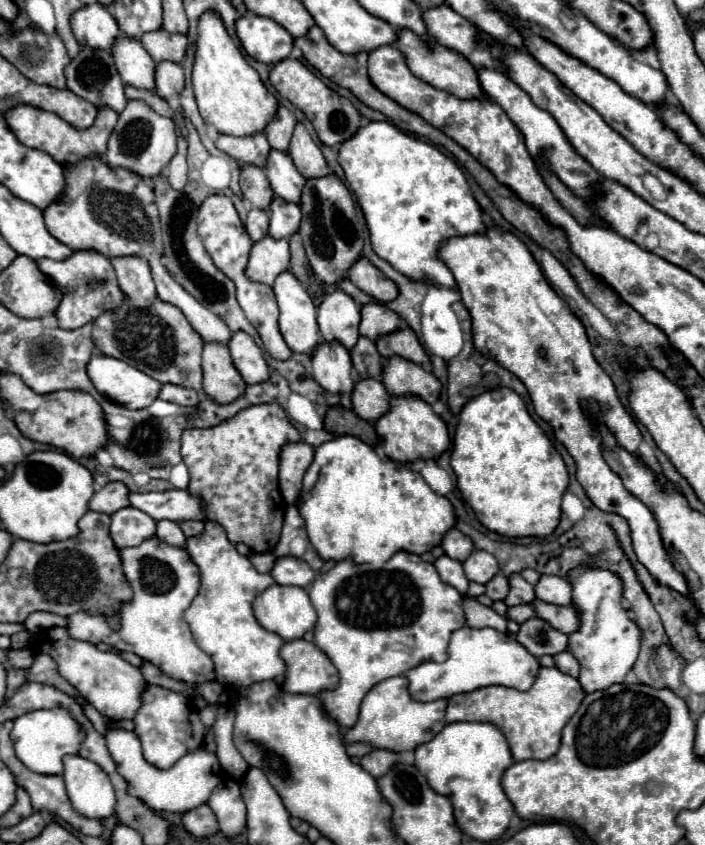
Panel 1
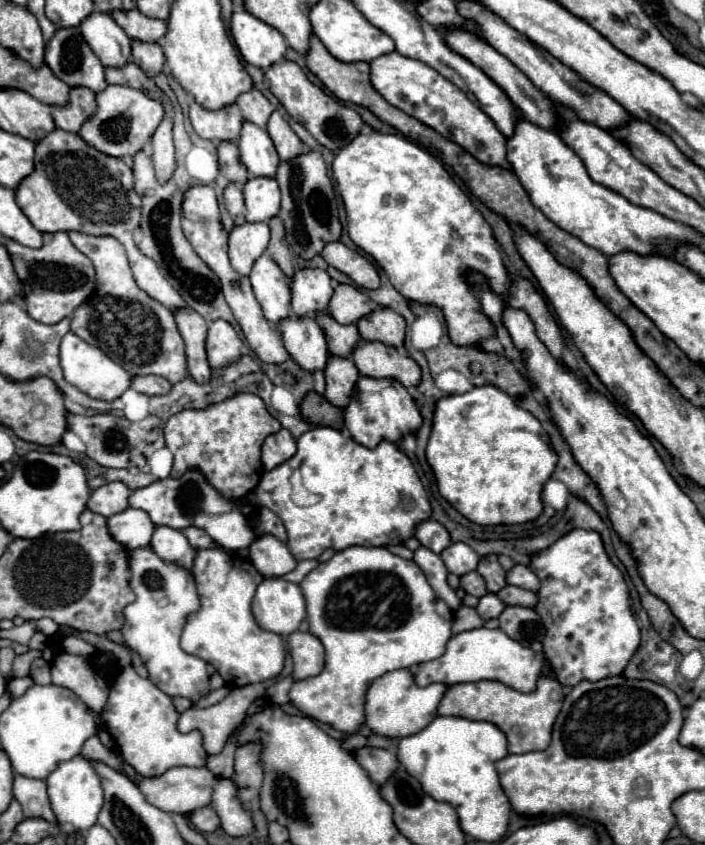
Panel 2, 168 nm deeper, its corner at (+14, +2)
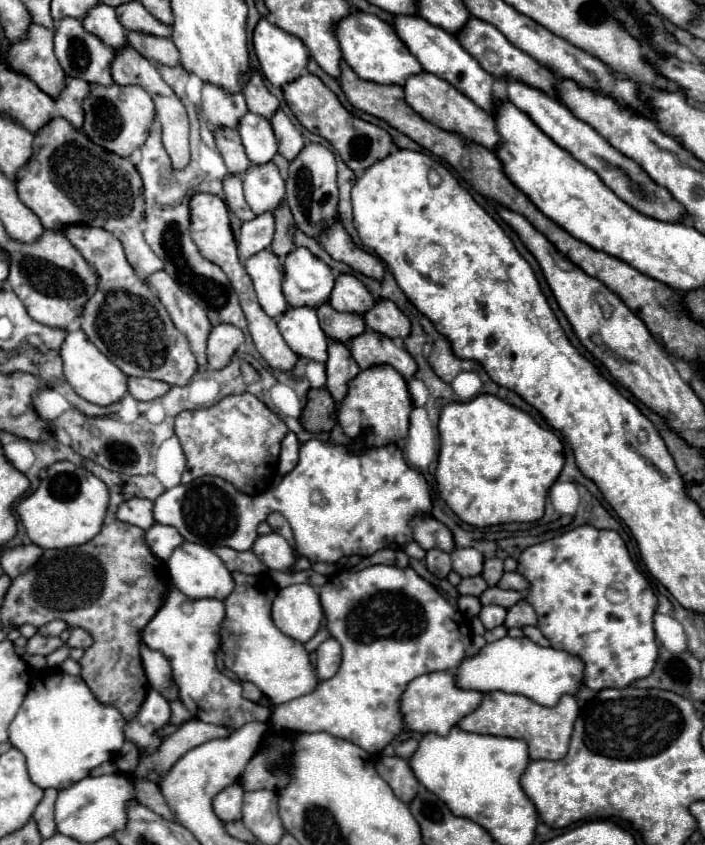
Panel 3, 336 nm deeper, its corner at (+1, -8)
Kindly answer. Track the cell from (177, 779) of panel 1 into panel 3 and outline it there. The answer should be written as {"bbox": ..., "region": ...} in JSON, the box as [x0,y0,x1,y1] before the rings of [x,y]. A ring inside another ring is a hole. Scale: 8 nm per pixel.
{"bbox":[213,783,243,823],"region":[[[239,783],[223,789],[215,799],[213,799],[213,809],[215,813],[219,815],[219,819],[223,823],[229,823],[229,821],[237,821],[241,819],[243,811],[243,787]]]}

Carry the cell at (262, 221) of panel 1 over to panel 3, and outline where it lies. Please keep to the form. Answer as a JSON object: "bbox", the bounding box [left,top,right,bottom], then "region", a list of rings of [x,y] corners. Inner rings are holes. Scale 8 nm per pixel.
{"bbox":[223,175,255,221],"region":[[[227,175],[223,179],[223,193],[225,193],[225,203],[241,221],[247,221],[251,219],[251,215],[255,215],[251,207],[247,207],[247,201],[243,197],[241,175]]]}

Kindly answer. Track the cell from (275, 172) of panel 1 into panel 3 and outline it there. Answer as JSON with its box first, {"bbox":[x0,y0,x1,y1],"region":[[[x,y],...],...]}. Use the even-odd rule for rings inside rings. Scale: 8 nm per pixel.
{"bbox":[239,113,277,163],"region":[[[245,113],[239,121],[239,135],[251,163],[267,163],[277,153],[277,139],[271,123],[255,113]]]}

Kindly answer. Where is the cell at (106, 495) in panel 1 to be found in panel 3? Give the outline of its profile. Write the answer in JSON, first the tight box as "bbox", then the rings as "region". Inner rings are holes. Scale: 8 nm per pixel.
{"bbox":[117,499,155,529],"region":[[[129,499],[117,511],[117,519],[123,523],[137,525],[141,529],[149,529],[155,525],[153,519],[153,503],[149,499]]]}

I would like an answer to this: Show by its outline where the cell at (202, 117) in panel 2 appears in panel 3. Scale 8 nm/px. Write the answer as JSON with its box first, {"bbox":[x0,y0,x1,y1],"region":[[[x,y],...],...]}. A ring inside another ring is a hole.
{"bbox":[203,83,247,127],"region":[[[203,83],[203,113],[213,127],[239,125],[239,119],[247,113],[243,93],[231,93],[213,83]]]}

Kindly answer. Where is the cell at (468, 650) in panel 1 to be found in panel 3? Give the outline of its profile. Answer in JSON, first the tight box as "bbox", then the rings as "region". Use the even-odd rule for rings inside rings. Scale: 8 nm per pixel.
{"bbox":[457,637,583,707],"region":[[[503,637],[489,643],[475,657],[465,659],[457,671],[457,685],[461,689],[477,689],[481,693],[505,691],[525,695],[531,701],[555,707],[561,695],[577,695],[583,685],[583,661],[577,655],[553,647],[541,647],[529,637]]]}

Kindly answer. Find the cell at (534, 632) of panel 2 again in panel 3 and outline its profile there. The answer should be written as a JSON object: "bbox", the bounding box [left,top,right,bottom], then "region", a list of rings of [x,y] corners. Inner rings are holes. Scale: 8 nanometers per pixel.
{"bbox":[505,599,535,627],"region":[[[521,599],[519,603],[507,609],[505,627],[525,627],[525,625],[535,625],[535,611],[525,599]]]}

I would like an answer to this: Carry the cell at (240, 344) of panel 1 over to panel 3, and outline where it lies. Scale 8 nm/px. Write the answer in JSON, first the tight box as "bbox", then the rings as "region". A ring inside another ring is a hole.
{"bbox":[207,323,245,369],"region":[[[219,323],[211,329],[209,339],[207,339],[207,365],[209,369],[223,369],[237,347],[245,341],[245,335],[241,329],[235,325],[225,325]]]}

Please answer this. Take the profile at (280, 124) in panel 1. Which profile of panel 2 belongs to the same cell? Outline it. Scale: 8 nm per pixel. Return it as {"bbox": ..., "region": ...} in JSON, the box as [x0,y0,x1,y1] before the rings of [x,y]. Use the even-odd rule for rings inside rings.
{"bbox":[236,89,274,129],"region":[[[252,89],[250,93],[244,93],[242,97],[238,97],[236,105],[240,107],[242,117],[246,121],[250,121],[262,129],[268,125],[268,119],[274,113],[274,105],[258,89]]]}

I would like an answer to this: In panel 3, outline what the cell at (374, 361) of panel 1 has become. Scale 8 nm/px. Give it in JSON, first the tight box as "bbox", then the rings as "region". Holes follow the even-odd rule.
{"bbox":[317,303,365,343],"region":[[[323,303],[317,307],[317,317],[321,323],[321,329],[329,339],[347,343],[349,339],[361,335],[365,331],[363,317],[357,313],[341,313],[335,311],[329,303]]]}

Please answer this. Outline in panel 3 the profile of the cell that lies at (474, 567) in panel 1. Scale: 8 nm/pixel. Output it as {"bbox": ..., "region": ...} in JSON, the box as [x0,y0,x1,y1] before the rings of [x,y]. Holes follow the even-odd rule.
{"bbox":[451,547,483,577],"region":[[[473,547],[453,549],[451,557],[453,557],[453,569],[461,577],[475,577],[483,569],[483,555],[477,549],[473,549]]]}

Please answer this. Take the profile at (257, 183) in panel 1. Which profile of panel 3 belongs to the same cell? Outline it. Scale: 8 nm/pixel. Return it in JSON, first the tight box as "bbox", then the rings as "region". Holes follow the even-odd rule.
{"bbox":[213,127,251,173],"region":[[[217,127],[213,131],[215,135],[215,143],[217,149],[225,161],[225,167],[229,173],[243,173],[247,171],[247,167],[251,165],[251,161],[247,159],[247,153],[243,151],[243,143],[239,139],[239,133],[235,129],[227,129],[227,127]]]}

